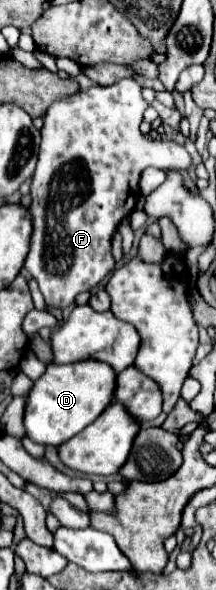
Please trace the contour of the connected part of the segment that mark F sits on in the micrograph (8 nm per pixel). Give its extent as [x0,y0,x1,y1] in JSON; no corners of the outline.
[25,79,191,309]

